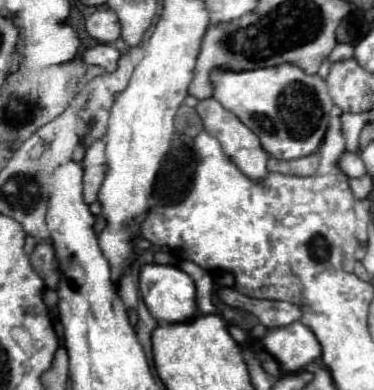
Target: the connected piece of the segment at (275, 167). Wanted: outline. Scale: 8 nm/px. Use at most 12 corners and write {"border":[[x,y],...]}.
{"border":[[320,155],[296,161],[268,161],[268,171],[310,177],[320,165]]}

